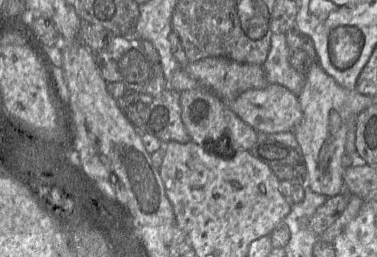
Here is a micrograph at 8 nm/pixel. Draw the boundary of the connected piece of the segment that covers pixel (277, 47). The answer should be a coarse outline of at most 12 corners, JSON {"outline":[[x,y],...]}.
{"outline":[[285,34],[272,35],[262,68],[269,84],[297,96],[306,74],[289,62]]}

